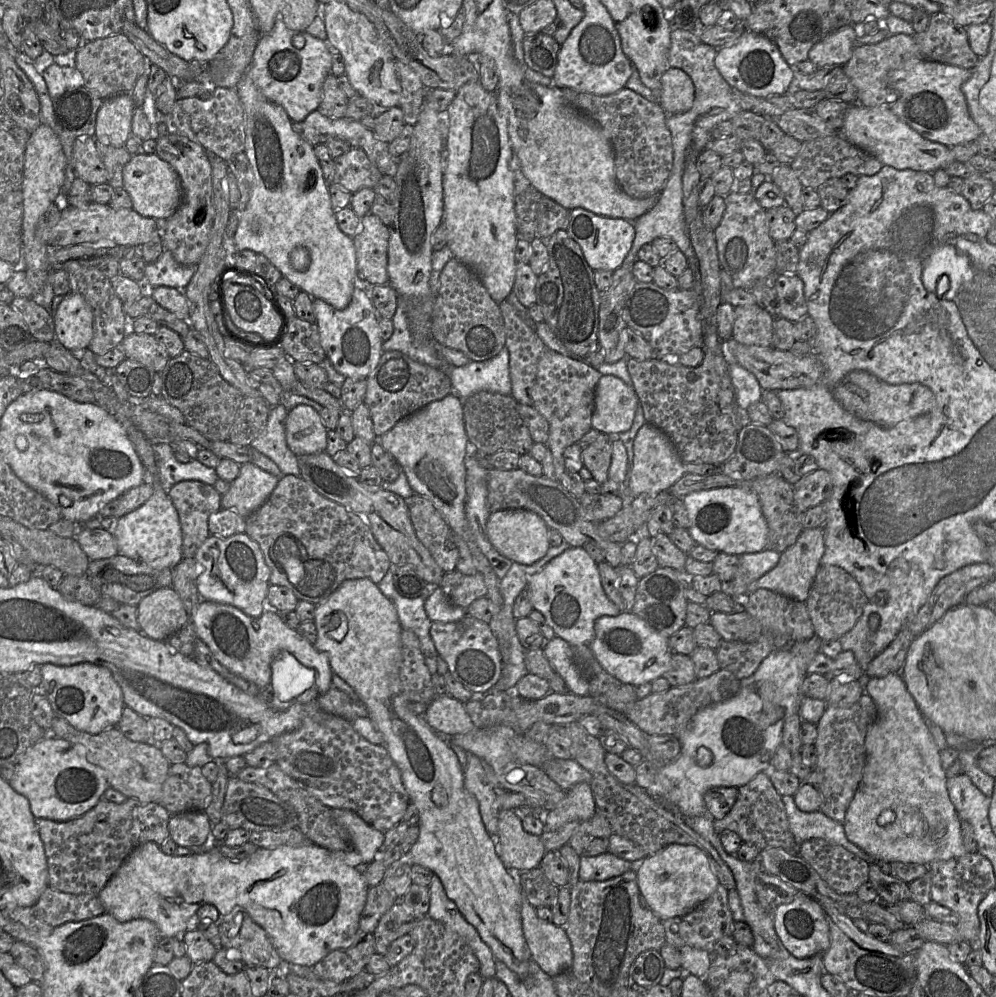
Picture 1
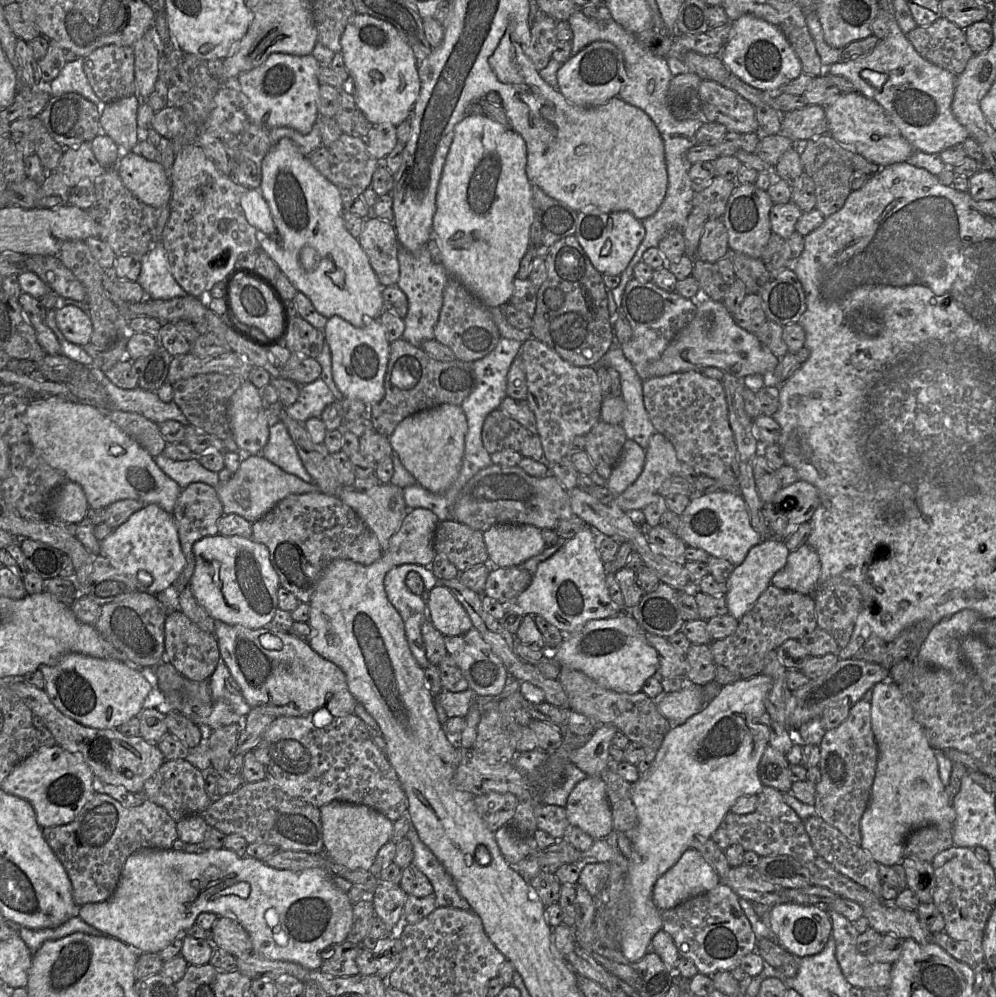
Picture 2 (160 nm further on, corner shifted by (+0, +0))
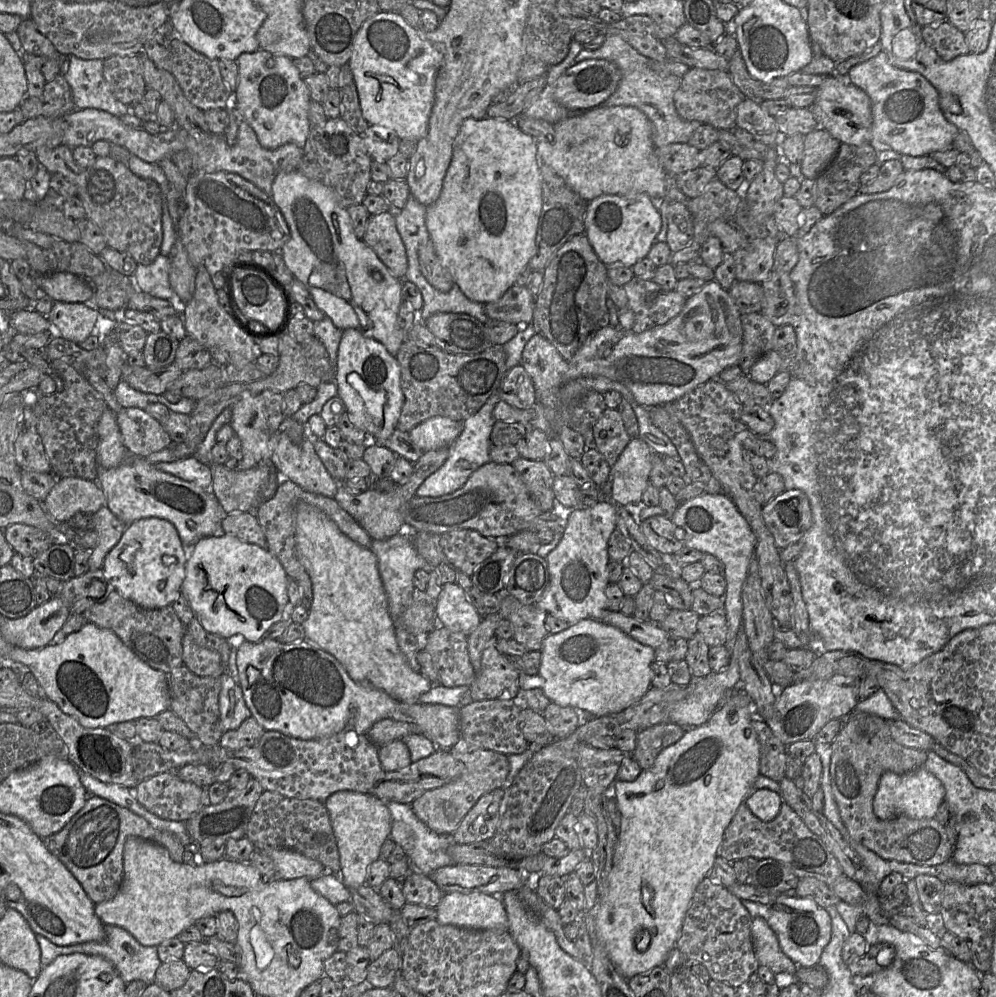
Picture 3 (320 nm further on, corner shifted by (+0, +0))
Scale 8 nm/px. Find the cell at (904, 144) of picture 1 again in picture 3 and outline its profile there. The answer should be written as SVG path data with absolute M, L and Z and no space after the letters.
M831 74L817 87L813 104L809 107L818 126L840 143L863 145L872 142L871 100L861 88L851 84L846 76Z

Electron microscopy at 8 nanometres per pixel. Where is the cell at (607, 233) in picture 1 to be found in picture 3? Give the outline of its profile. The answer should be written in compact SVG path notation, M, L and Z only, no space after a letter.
M639 193L627 196L601 195L588 202L584 217L584 234L603 264L610 266L620 263L631 268L637 262L647 257L651 247L655 243L656 236L661 230L660 201L662 200L652 201L647 194Z

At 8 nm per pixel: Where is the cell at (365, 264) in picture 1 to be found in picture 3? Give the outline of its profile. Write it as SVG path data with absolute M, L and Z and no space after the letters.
M392 212L369 215L362 240L374 250L395 278L404 279L407 256Z

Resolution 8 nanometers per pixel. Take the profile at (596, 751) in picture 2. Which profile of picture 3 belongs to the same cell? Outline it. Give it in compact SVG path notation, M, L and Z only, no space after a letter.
M742 690L724 699L722 706L716 709L706 723L687 730L679 741L661 751L654 765L648 770L643 770L634 781L616 779L608 788L606 798L615 798L621 813L621 825L615 844L612 869L608 876L607 891L600 897L597 905L597 930L605 943L610 960L627 980L654 967L663 966L669 952L676 947L691 899L698 885L709 877L726 828L739 806L755 791L754 782L760 775L759 764L760 743L752 725L752 704L748 694Z

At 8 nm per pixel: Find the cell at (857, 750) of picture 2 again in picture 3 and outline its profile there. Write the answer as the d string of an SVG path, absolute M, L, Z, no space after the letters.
M852 711L843 721L841 729L831 743L832 755L829 767L832 793L840 817L850 837L886 860L920 866L936 866L952 860L953 846L948 840L945 827L936 819L910 819L900 816L891 820L880 820L873 812L873 800L884 772L899 775L924 767L925 751L897 744L889 733L886 723L875 735L861 732L860 720L871 716Z

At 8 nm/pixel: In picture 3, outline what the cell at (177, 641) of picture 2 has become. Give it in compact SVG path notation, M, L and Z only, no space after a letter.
M187 627L182 640L182 660L184 666L200 677L220 677L225 672L219 653L214 650L198 646L187 632Z

